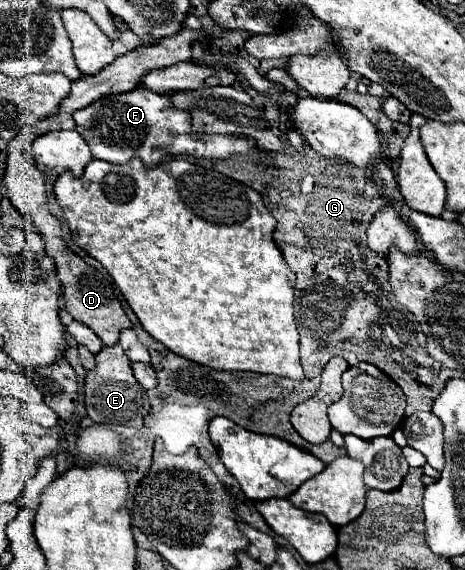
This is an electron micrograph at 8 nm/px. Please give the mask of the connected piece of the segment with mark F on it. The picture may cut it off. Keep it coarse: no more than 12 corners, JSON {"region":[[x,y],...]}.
{"region":[[143,87],[75,111],[93,157],[155,167],[169,157],[259,151],[191,135],[167,95]]}

